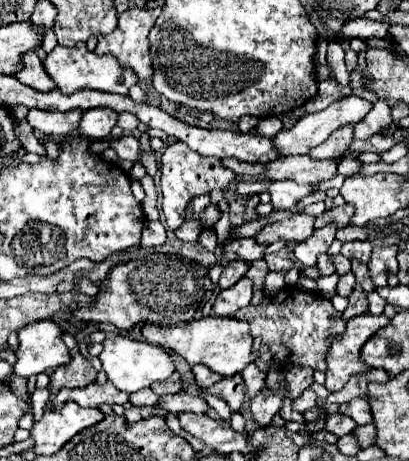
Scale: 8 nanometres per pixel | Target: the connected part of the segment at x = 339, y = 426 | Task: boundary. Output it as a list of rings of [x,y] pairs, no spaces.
[[[330,415],[328,419],[326,419],[326,427],[324,427],[324,431],[330,431],[332,435],[336,435],[336,437],[342,437],[342,435],[348,435],[352,429],[356,427],[356,423],[350,419],[350,417],[344,417],[344,415]]]

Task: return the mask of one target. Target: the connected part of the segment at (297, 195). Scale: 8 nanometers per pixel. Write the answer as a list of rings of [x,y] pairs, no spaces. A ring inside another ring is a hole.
[[[290,179],[276,181],[276,183],[272,181],[268,187],[268,193],[270,193],[270,205],[274,207],[274,211],[288,211],[308,193],[312,193],[312,185],[298,185]]]

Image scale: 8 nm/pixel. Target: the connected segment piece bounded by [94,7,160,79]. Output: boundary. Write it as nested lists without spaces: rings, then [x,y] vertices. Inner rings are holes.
[[[128,9],[118,17],[118,27],[108,37],[100,37],[96,55],[112,55],[124,69],[132,69],[138,79],[150,79],[148,33],[158,19],[160,9]]]

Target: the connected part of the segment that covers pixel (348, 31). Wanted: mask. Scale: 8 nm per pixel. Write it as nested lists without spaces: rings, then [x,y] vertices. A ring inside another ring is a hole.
[[[354,19],[346,25],[342,25],[342,29],[332,37],[334,41],[342,43],[342,41],[348,41],[348,39],[354,39],[354,37],[360,37],[360,39],[370,39],[370,37],[386,37],[388,33],[388,23],[382,23],[382,21],[372,21],[372,19]]]

